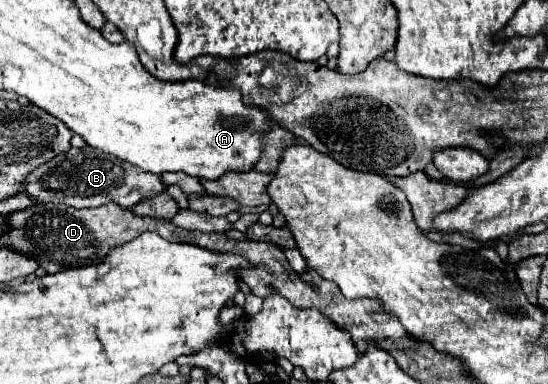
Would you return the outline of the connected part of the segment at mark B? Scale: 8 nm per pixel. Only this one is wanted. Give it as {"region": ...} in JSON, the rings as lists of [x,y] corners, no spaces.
{"region":[[[95,147],[71,149],[69,153],[59,155],[57,159],[51,159],[49,163],[37,167],[25,181],[25,193],[29,197],[43,203],[63,203],[75,209],[101,207],[109,201],[131,209],[133,205],[151,199],[163,191],[167,191],[167,185],[161,181],[161,175],[141,171],[131,163],[125,163],[115,155],[109,155]]]}

